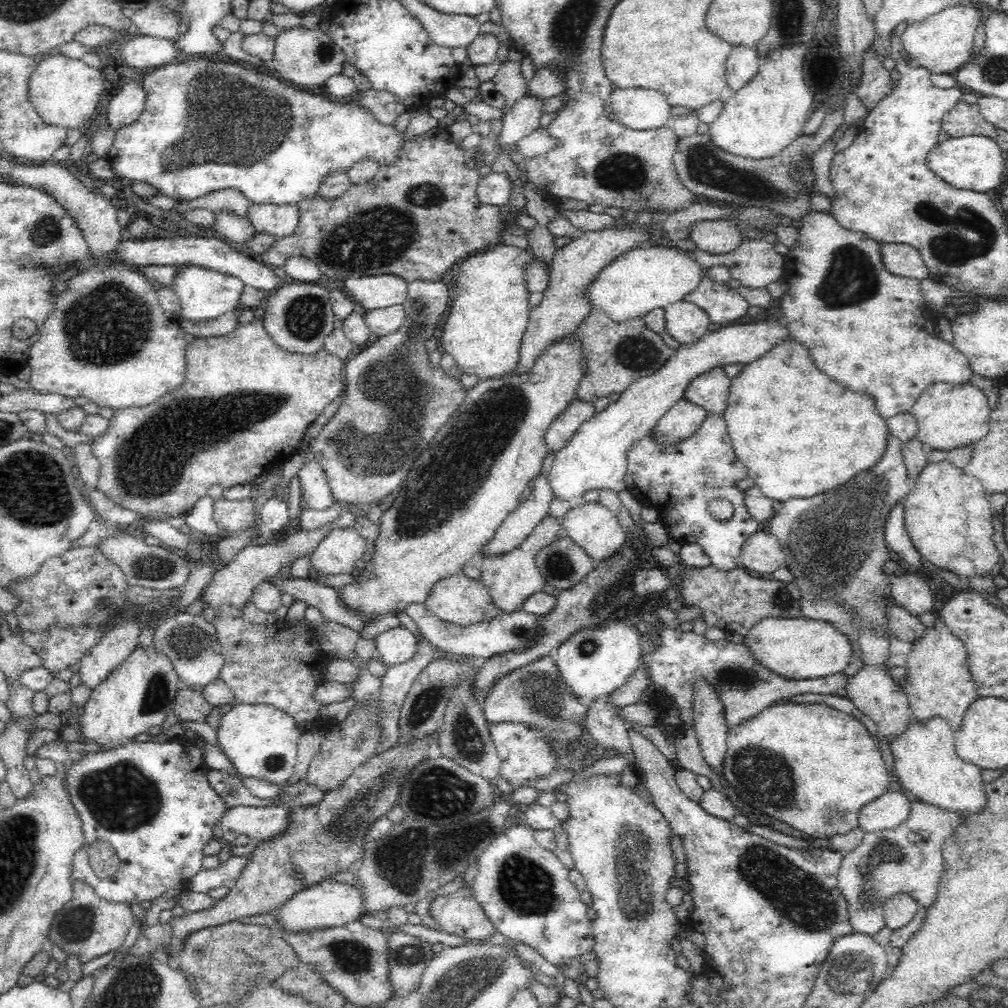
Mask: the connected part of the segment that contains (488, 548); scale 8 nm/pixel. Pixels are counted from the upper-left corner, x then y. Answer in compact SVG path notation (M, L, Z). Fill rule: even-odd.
M540 474L532 482L526 498L511 512L496 530L494 536L483 548L485 557L502 555L506 551L517 548L526 540L532 528L548 514L548 506L552 498L548 477Z

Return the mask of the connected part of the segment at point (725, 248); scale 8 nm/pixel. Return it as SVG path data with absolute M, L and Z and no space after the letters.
M732 219L696 221L690 226L687 236L696 248L708 254L726 254L742 243L740 229Z

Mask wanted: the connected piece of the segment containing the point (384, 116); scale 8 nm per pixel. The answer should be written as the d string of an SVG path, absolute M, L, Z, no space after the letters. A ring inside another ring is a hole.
M374 89L362 92L362 98L356 98L354 104L368 109L376 121L386 125L394 124L396 118L408 110L394 97L394 94Z

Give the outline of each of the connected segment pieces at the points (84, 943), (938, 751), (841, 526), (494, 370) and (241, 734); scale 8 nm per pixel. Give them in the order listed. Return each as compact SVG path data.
M73 881L73 896L56 913L48 939L64 950L68 956L74 955L84 964L99 956L113 955L126 940L128 931L134 927L134 913L131 905L110 903L100 898L92 885Z
M910 716L906 730L889 738L895 771L902 784L923 802L960 814L977 814L986 806L979 766L962 760L955 749L955 732L950 723L934 716L926 721Z
M888 434L882 458L874 466L825 493L810 498L790 498L782 502L782 507L775 511L768 522L768 530L779 540L784 551L785 564L794 575L794 584L802 593L801 605L804 617L826 621L840 634L849 638L851 648L854 648L854 658L860 656L861 650L858 650L859 630L854 624L851 611L862 615L862 619L870 622L882 636L886 634L885 605L886 600L890 601L892 595L890 587L887 586L888 577L883 574L883 565L894 556L886 544L884 526L890 508L893 508L898 500L903 499L912 487L908 482L901 446L900 439Z
M497 244L465 258L459 266L456 296L449 308L440 344L466 374L497 378L516 368L531 309L530 292L523 274L533 260L529 247L520 249Z
M238 702L230 711L222 714L220 723L216 726L216 741L218 747L230 760L239 778L252 777L266 781L272 785L286 786L297 768L297 744L301 737L297 724L290 714L266 703Z

